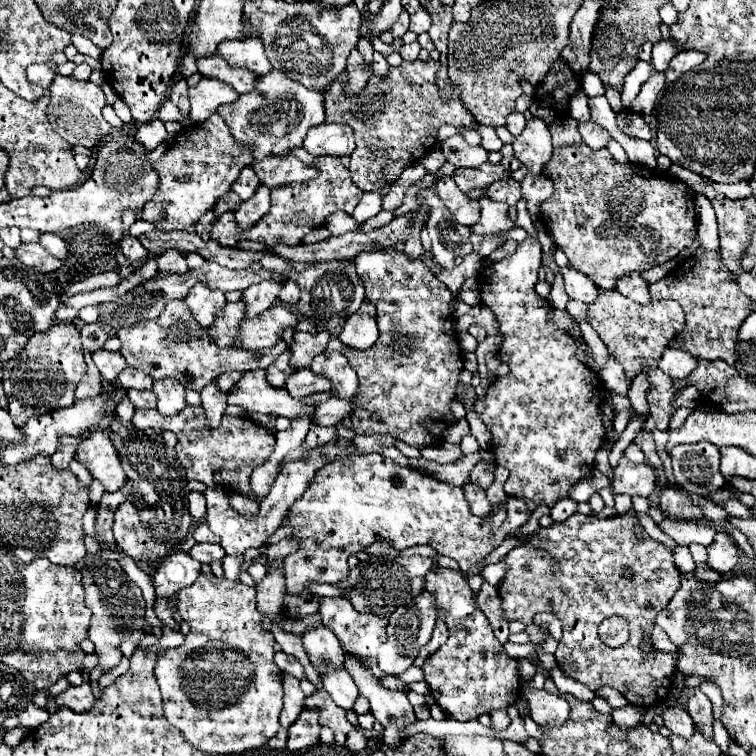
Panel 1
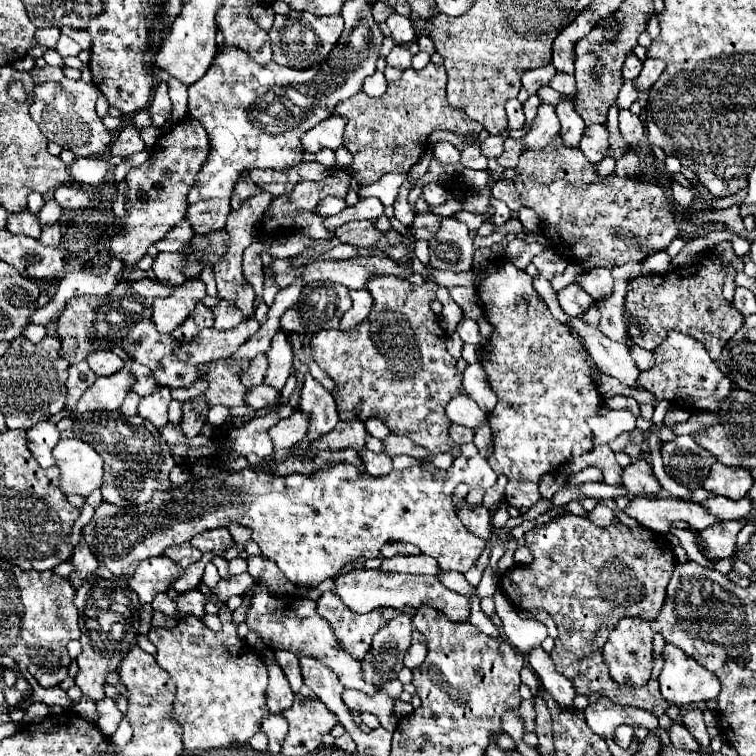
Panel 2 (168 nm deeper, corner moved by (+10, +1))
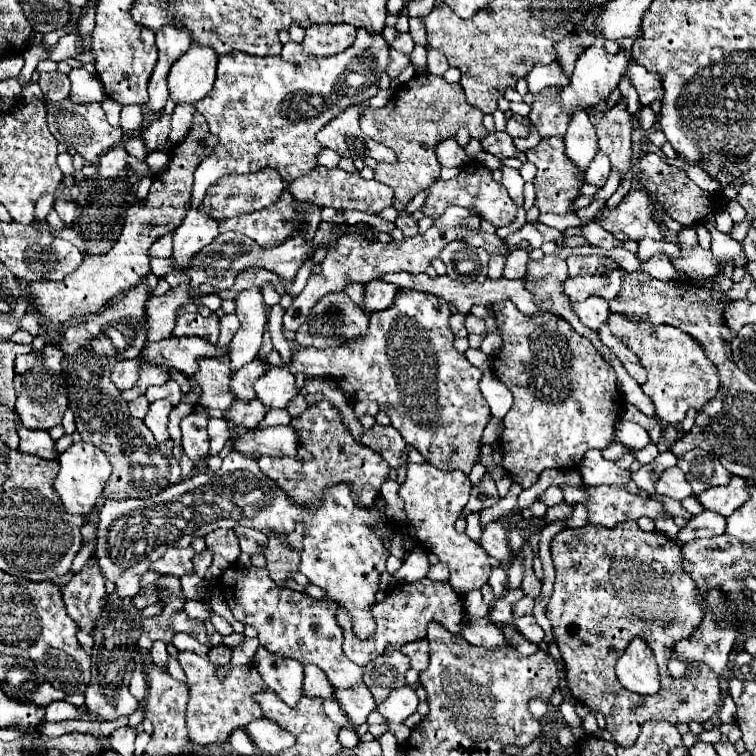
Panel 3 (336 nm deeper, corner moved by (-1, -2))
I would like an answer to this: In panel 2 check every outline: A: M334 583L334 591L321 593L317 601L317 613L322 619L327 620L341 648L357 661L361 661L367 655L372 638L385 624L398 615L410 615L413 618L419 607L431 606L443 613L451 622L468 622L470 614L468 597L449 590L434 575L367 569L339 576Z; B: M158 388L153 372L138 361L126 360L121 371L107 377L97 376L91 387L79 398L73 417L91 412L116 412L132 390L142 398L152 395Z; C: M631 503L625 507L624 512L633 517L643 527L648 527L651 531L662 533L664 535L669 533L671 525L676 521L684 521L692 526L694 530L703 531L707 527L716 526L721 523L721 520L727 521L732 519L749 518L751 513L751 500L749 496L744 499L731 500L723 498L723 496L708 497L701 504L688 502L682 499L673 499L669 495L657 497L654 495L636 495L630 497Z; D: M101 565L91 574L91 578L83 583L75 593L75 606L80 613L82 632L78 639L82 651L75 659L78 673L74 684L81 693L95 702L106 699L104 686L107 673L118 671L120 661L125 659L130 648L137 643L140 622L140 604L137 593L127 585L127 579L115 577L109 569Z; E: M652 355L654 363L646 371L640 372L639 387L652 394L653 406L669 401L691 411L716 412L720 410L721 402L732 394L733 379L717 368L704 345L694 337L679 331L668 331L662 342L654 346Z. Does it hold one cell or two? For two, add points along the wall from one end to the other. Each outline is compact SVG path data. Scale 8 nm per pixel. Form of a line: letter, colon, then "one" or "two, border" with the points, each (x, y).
A: two, border (333, 592), (352, 610), (359, 613), (377, 606), (397, 608), (405, 605), (416, 608)
B: two, border (125, 365), (134, 378), (131, 389)
C: two, border (699, 504), (710, 514), (720, 520)
D: one
E: one

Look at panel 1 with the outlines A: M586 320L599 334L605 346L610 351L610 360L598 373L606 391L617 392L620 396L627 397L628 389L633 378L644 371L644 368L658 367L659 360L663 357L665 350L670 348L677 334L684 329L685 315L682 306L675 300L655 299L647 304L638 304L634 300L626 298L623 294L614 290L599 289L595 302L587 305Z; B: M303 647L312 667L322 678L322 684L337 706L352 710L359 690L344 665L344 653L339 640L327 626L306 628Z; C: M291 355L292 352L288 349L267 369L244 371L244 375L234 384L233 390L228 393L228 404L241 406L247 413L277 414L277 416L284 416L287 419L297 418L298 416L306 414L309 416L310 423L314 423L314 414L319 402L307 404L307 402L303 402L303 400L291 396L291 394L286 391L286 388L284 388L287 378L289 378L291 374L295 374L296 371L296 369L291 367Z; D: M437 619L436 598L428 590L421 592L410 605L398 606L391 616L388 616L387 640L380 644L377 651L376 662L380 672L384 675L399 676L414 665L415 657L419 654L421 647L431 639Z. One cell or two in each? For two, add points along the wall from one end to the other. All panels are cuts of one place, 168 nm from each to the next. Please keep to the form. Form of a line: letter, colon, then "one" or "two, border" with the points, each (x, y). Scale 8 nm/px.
A: two, border (611, 355), (622, 368), (631, 381)
B: two, border (342, 666), (324, 661), (320, 665), (321, 675)
C: two, border (266, 369), (265, 379), (273, 387), (283, 387)
D: one

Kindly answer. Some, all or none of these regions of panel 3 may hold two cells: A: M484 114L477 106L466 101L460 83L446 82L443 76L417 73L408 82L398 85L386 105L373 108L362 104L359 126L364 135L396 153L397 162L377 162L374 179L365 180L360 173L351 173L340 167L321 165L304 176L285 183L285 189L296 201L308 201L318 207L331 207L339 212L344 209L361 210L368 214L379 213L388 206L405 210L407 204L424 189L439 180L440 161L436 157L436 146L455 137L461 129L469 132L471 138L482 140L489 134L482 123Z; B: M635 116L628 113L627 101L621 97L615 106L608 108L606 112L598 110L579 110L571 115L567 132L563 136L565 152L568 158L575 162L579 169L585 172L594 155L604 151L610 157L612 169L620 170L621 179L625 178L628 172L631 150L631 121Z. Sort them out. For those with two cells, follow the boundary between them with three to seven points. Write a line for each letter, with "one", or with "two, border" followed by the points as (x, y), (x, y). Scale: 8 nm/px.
A: two, border (373, 179), (384, 183), (393, 192), (393, 204)
B: two, border (587, 111), (587, 116), (595, 127), (598, 151)

